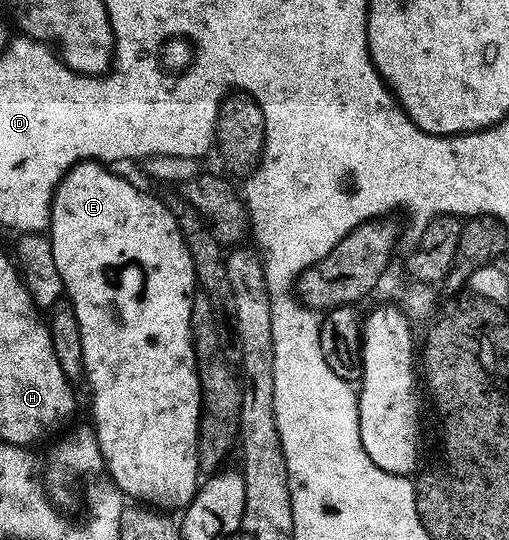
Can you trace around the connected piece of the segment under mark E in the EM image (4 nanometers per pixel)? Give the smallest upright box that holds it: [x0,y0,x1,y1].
[47,160,201,512]

